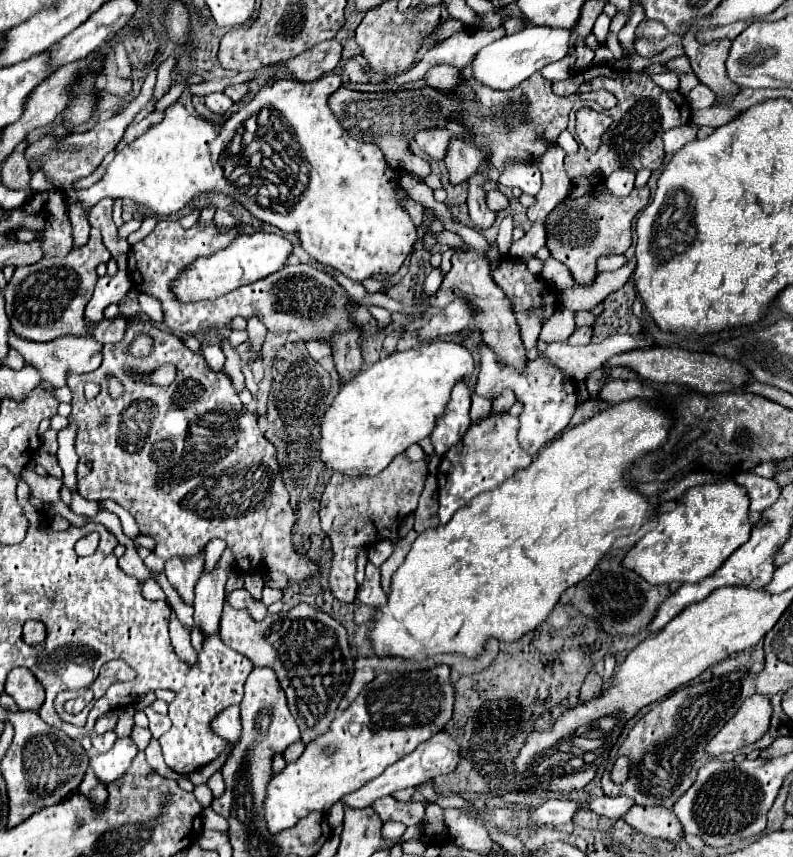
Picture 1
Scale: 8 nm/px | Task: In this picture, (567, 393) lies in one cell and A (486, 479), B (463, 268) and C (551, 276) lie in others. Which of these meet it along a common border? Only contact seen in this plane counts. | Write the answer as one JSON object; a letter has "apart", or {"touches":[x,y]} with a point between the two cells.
{"A":{"touches":[518,441]},"B":{"touches":[515,368]},"C":"apart"}

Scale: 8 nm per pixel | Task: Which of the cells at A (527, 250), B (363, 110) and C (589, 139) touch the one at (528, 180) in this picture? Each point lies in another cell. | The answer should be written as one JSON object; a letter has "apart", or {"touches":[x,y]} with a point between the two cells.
{"A":"apart","B":{"touches":[517,164]},"C":"apart"}

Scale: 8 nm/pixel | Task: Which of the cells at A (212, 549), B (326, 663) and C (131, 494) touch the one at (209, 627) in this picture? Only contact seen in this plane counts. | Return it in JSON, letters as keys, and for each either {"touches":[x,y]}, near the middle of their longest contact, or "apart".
{"A":{"touches":[216,563]},"B":{"touches":[220,618]},"C":{"touches":[232,557]}}

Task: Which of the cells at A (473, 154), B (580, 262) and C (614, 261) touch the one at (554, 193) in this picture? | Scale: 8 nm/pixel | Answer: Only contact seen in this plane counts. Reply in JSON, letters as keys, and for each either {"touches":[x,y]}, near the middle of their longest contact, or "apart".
{"A":"apart","B":{"touches":[562,201]},"C":"apart"}

